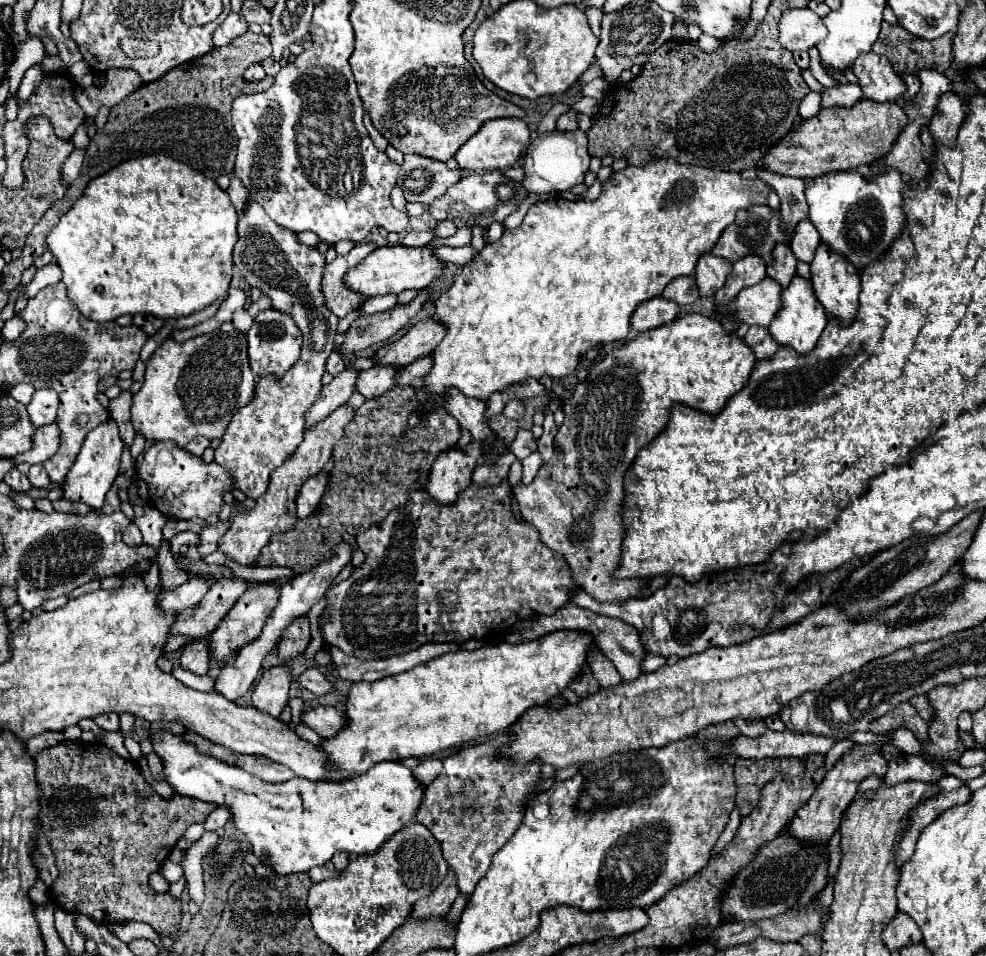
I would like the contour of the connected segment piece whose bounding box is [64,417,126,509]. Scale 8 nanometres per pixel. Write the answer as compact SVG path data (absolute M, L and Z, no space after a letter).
M110 417L106 423L98 425L96 429L92 429L86 435L86 441L80 449L80 455L72 467L72 471L68 473L68 479L64 483L64 497L72 499L72 501L82 501L94 509L100 509L104 505L104 497L114 481L114 477L118 475L118 467L120 467L120 457L122 451L126 449L124 439L120 437L118 425L116 421Z

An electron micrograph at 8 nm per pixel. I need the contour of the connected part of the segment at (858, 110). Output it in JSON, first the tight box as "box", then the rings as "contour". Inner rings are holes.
{"box":[760,99,908,179],"contour":[[[864,99],[850,109],[820,109],[816,117],[802,121],[784,139],[780,139],[764,155],[760,169],[800,179],[858,169],[882,159],[890,151],[896,135],[904,129],[904,123],[908,123],[908,117],[898,103],[880,105]]]}

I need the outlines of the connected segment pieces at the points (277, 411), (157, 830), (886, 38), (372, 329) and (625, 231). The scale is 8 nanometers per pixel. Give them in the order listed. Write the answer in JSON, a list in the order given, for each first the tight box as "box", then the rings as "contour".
[{"box":[214,199,338,499],"contour":[[[252,199],[238,219],[238,243],[232,261],[246,285],[266,293],[272,299],[272,307],[292,315],[304,333],[304,347],[296,365],[276,381],[272,381],[272,375],[258,377],[254,399],[230,419],[222,443],[214,453],[214,461],[232,473],[236,489],[258,499],[268,489],[272,471],[282,467],[304,439],[304,411],[320,395],[326,361],[334,351],[338,319],[324,307],[320,291],[322,269],[326,265],[324,255],[316,247],[302,245],[294,231],[272,221]]]},{"box":[36,741,216,935],"contour":[[[60,741],[58,745],[42,751],[36,755],[36,779],[40,783],[40,823],[42,823],[42,831],[46,835],[46,839],[52,845],[52,853],[56,857],[56,867],[58,867],[58,879],[50,885],[50,899],[54,905],[60,905],[64,911],[68,913],[82,913],[88,915],[92,921],[96,923],[124,923],[124,921],[144,921],[148,925],[152,925],[158,933],[162,935],[170,935],[176,931],[178,927],[178,919],[180,919],[180,901],[174,899],[172,895],[158,895],[148,887],[148,875],[158,871],[162,867],[162,861],[170,855],[172,847],[178,843],[178,839],[182,837],[182,833],[194,825],[194,823],[204,823],[204,819],[216,809],[216,805],[200,801],[200,799],[192,799],[192,797],[184,797],[180,793],[174,793],[170,799],[162,799],[152,785],[146,783],[144,776],[140,773],[138,765],[134,761],[126,761],[120,755],[116,755],[114,751],[110,751],[108,747],[104,747],[100,741],[94,743],[84,743],[84,741]]]},{"box":[872,21,954,75],"contour":[[[884,21],[882,29],[880,29],[880,37],[874,43],[872,51],[878,53],[878,55],[884,55],[892,63],[894,71],[900,73],[900,75],[906,75],[906,73],[918,75],[922,69],[934,69],[934,71],[944,73],[950,67],[950,61],[952,61],[952,39],[954,39],[954,33],[944,33],[942,37],[938,37],[934,41],[918,39],[912,33],[904,31],[904,27],[890,25],[890,23]]]},{"box":[338,289,430,355],"contour":[[[422,289],[422,291],[418,291],[418,297],[408,305],[396,305],[394,309],[390,309],[386,313],[358,315],[352,321],[350,329],[346,331],[346,339],[338,347],[338,353],[340,355],[360,353],[368,347],[374,347],[374,345],[380,345],[380,343],[392,339],[420,311],[422,303],[428,297],[430,297],[430,289]]]},{"box":[416,159,770,405],"contour":[[[658,159],[656,163],[644,165],[644,167],[626,167],[618,173],[614,173],[614,177],[610,177],[598,199],[594,201],[566,201],[566,199],[548,199],[542,203],[536,203],[528,209],[524,221],[520,227],[516,229],[506,229],[502,233],[502,237],[490,245],[486,245],[474,261],[466,263],[462,273],[456,277],[456,281],[452,283],[452,287],[442,293],[436,301],[434,301],[434,319],[438,323],[442,323],[446,327],[446,337],[442,339],[442,343],[430,353],[432,355],[432,369],[430,373],[424,377],[424,383],[420,389],[416,389],[416,397],[420,403],[432,403],[432,405],[440,405],[446,399],[446,391],[450,387],[460,389],[464,395],[480,399],[480,401],[488,401],[492,393],[500,393],[510,389],[512,385],[524,383],[528,379],[536,379],[540,381],[544,375],[552,377],[552,379],[562,379],[566,375],[572,375],[578,367],[578,363],[582,361],[582,357],[586,355],[588,349],[596,347],[596,345],[608,345],[608,343],[616,343],[616,341],[624,341],[628,337],[630,331],[630,317],[636,311],[636,307],[652,297],[660,297],[664,287],[676,279],[676,277],[686,277],[694,273],[694,267],[698,263],[698,259],[704,253],[710,253],[712,247],[716,245],[718,237],[722,235],[722,231],[728,227],[728,223],[734,221],[734,215],[738,209],[746,209],[748,205],[754,203],[766,203],[768,199],[768,191],[770,187],[760,181],[748,181],[742,179],[740,173],[734,171],[720,171],[720,169],[704,169],[704,167],[688,167],[688,165],[680,165],[680,163],[672,163],[672,159]]]}]

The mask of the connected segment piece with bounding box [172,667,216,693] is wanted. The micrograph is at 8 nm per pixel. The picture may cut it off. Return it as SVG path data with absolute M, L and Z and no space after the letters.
M176 667L174 671L172 671L172 675L180 681L180 683L184 683L186 687L192 687L192 689L198 689L198 691L208 691L208 693L216 693L216 689L214 689L214 679L210 677L210 675L192 675L192 673L188 673L188 671L184 671L182 667Z

